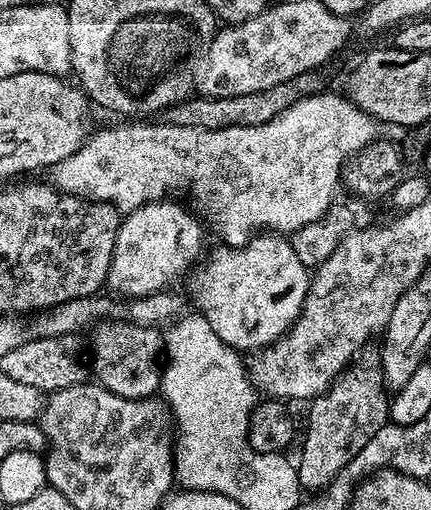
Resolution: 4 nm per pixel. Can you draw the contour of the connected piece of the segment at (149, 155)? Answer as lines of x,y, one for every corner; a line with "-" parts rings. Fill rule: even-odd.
321,92
308,97
300,97
294,105
288,107
283,113
268,123
257,126
230,126
220,130
203,130
194,127
176,127
159,120
134,120
126,126
112,126
109,130
100,130
85,138
82,145
70,156
50,167
51,185
55,186
61,194
76,194
80,198
89,198
92,202
105,202
121,212
137,210
148,202
158,202
167,199
175,190
188,190
192,186
192,198
196,201
195,209
202,215
203,221
209,227
213,226
224,237
223,245
228,248
246,245
257,232
271,232
291,236
296,231
306,228
306,224
314,224
337,201
336,189
342,186
342,175
348,165
348,160
353,158
362,148
381,137
382,126
376,119
362,108
358,108
343,93
328,94

